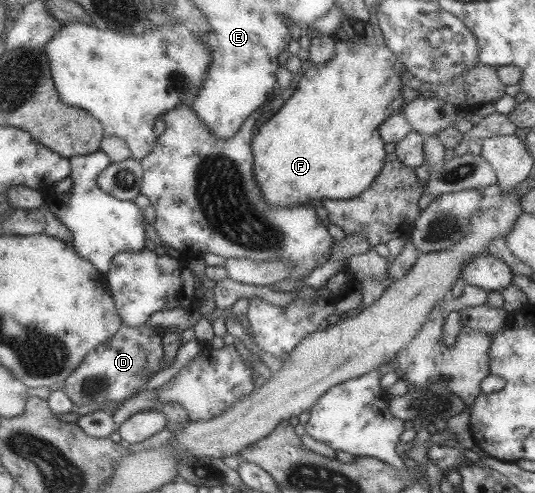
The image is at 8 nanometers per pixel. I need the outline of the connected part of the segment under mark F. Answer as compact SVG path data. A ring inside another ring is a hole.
M345 18L332 34L335 41L335 54L321 65L305 64L303 69L296 75L297 86L291 96L284 101L282 107L277 110L267 122L263 123L257 129L257 135L252 138L250 149L253 155L253 172L256 185L263 191L263 200L271 206L291 207L301 204L310 203L312 199L327 198L332 200L344 200L358 197L365 189L377 178L379 171L384 167L383 163L386 158L384 151L384 142L380 139L378 129L388 116L401 112L405 101L401 96L401 71L404 70L403 64L393 55L393 52L385 45L381 31L378 26L373 26L368 22L362 22L355 18Z

